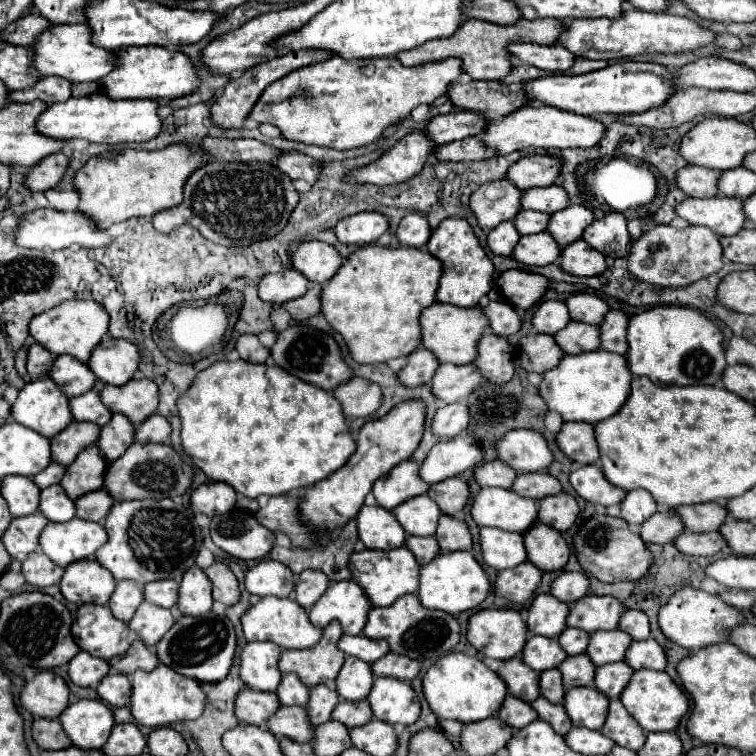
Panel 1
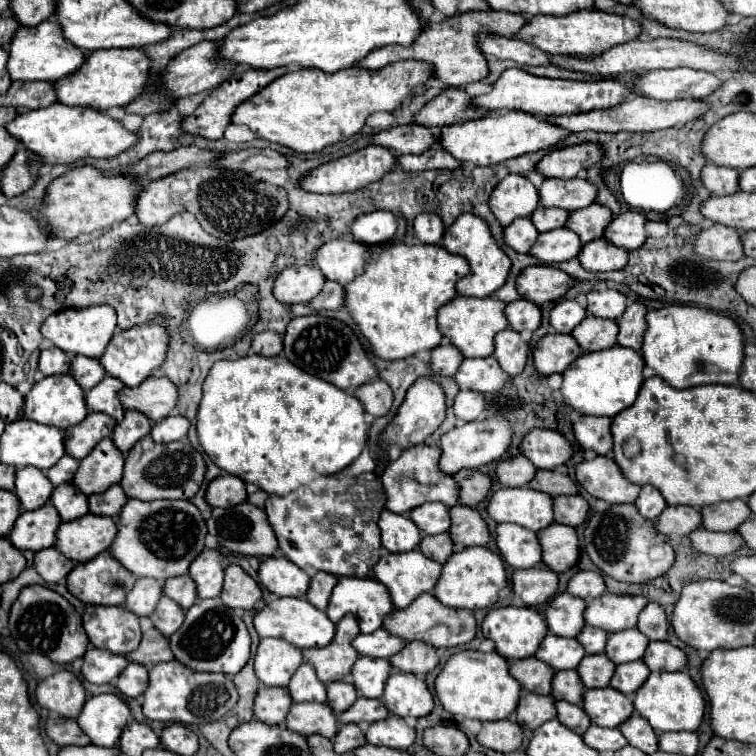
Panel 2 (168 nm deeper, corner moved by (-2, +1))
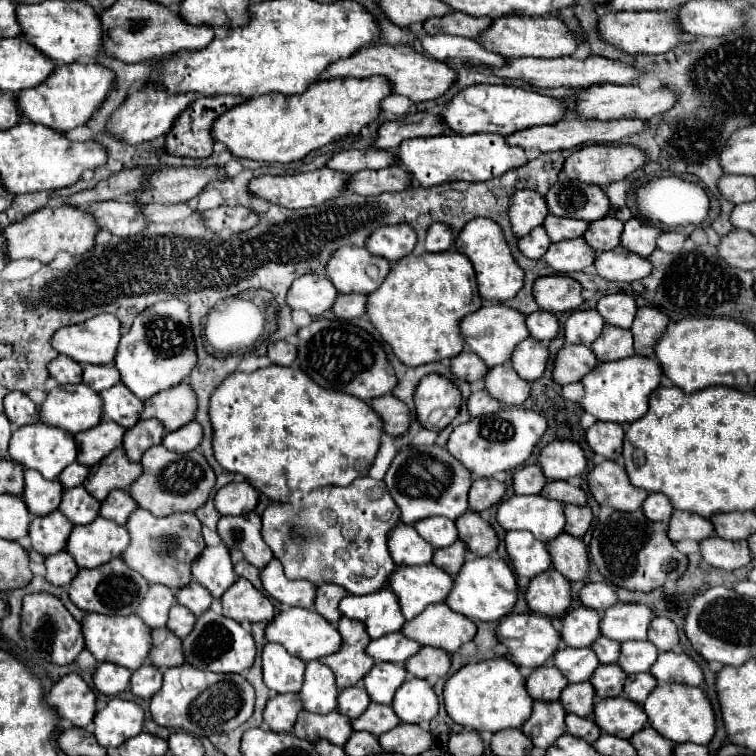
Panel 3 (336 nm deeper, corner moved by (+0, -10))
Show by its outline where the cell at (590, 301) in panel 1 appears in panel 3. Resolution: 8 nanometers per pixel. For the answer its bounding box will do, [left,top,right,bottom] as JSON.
[597,293,637,329]

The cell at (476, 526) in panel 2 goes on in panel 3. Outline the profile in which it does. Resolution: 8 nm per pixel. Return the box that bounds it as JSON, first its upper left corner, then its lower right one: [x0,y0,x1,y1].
[455,511,499,557]

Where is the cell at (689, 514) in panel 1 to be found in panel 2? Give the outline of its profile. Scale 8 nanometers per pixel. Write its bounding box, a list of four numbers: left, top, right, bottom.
[701,500,751,532]

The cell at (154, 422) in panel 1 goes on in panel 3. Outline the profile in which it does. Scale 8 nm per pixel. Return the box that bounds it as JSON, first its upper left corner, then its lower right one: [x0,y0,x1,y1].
[163,421,203,453]

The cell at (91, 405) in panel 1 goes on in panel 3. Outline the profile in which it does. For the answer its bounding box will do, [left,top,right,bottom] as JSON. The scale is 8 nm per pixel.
[101,383,143,427]

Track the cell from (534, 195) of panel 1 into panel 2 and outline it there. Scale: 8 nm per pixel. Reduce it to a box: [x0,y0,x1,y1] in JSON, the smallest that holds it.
[539,178,597,210]

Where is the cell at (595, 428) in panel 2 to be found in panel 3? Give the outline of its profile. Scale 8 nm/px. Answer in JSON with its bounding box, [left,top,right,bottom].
[587,421,625,461]

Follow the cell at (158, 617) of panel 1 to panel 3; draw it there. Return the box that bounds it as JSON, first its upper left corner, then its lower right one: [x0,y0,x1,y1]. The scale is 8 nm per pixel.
[167,605,197,639]

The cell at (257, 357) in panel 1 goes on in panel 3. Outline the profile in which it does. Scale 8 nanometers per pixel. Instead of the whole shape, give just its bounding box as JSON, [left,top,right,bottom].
[267,341,297,365]

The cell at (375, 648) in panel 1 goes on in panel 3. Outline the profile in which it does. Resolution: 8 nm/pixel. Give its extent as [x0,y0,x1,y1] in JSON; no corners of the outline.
[367,631,421,663]

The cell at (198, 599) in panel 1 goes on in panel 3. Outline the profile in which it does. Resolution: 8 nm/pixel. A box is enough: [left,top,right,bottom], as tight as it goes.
[193,543,235,599]

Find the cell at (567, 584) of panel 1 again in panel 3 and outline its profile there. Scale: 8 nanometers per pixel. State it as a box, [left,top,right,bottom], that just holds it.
[579,583,619,613]

